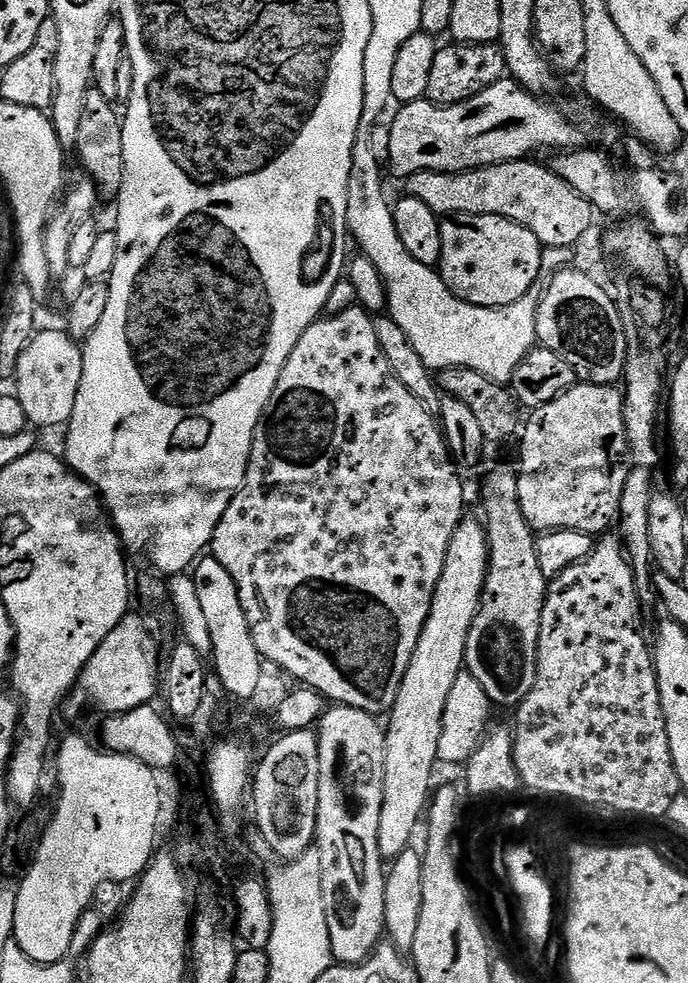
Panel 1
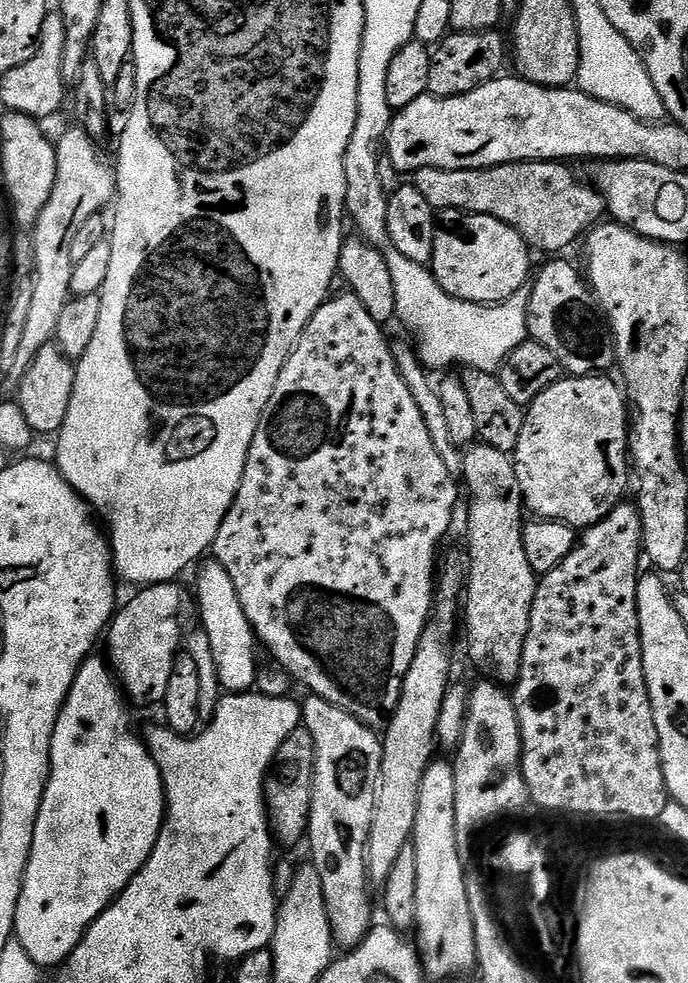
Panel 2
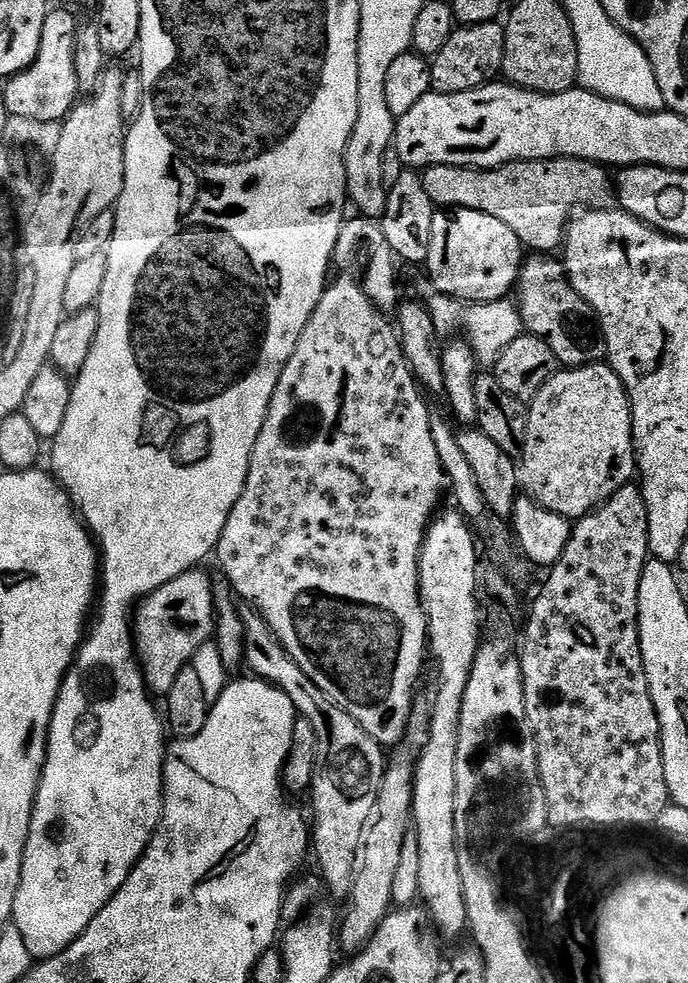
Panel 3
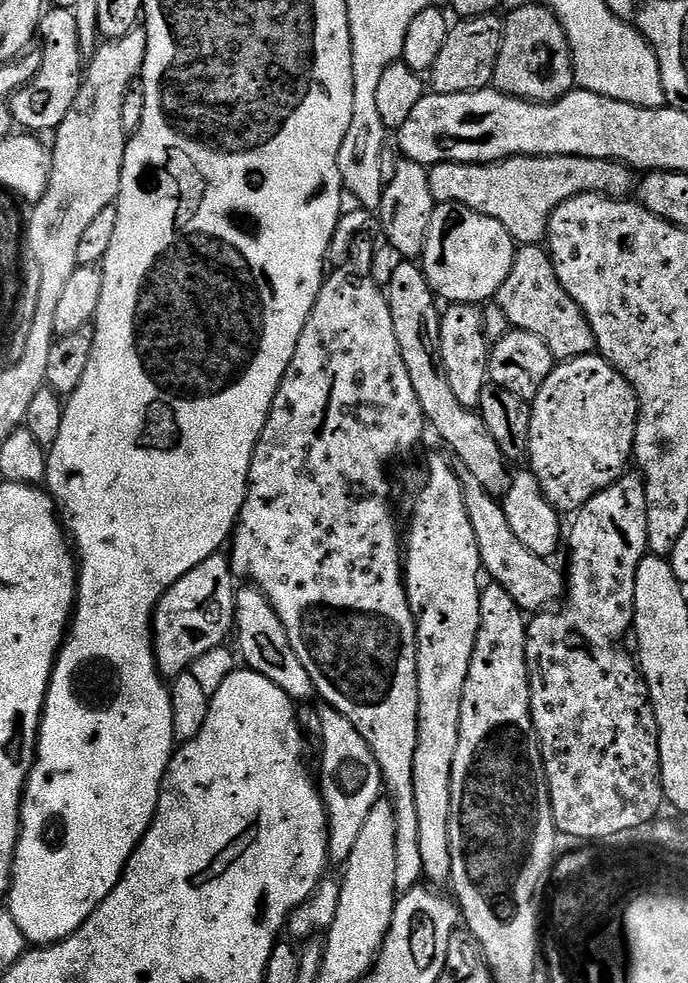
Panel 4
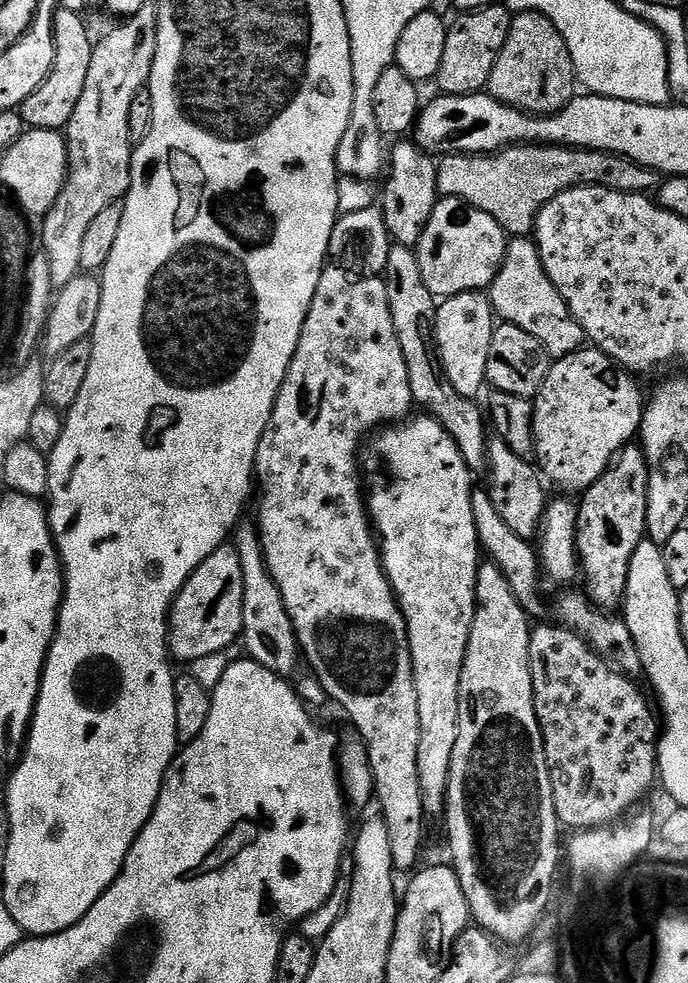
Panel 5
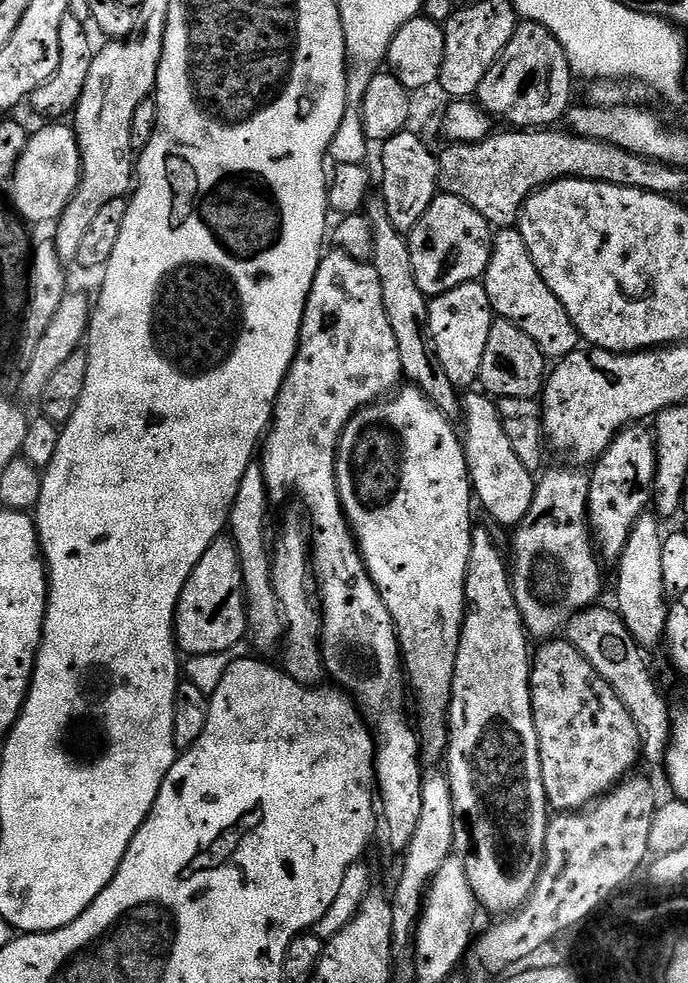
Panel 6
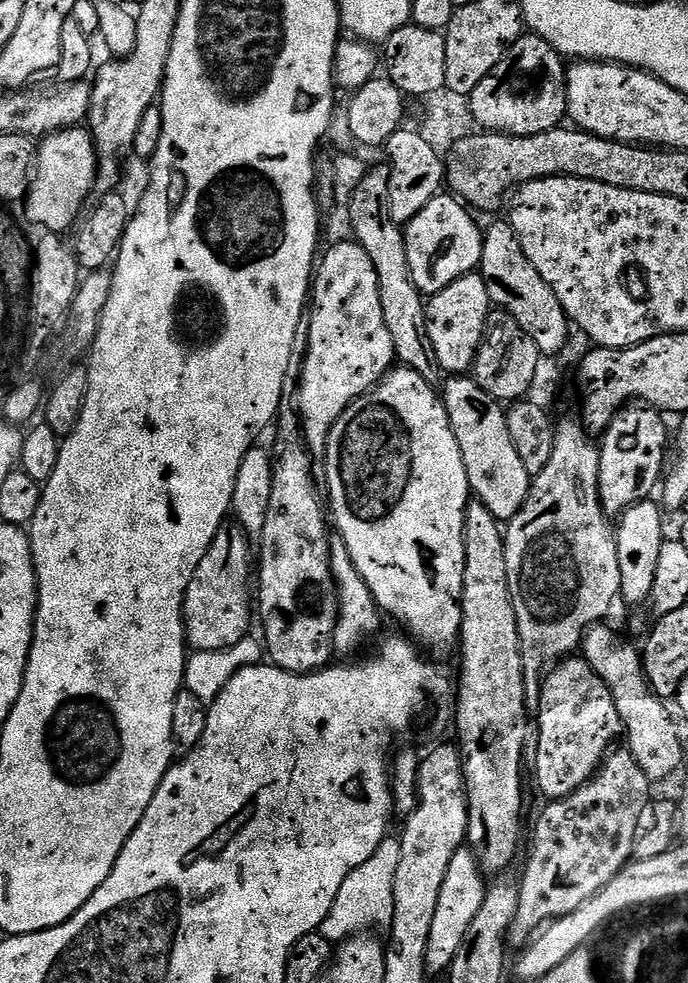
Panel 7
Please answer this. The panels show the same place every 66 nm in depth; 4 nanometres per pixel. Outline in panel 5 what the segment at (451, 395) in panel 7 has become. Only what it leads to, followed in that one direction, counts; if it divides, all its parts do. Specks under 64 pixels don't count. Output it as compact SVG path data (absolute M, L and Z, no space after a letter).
M496 438L488 446L487 476L486 490L494 502L495 509L498 510L498 515L506 521L510 530L514 530L514 534L531 541L540 531L540 521L544 518L546 507L546 484L541 473L529 461L518 458L518 454L514 454L514 450L510 450L510 446L506 446L504 440Z

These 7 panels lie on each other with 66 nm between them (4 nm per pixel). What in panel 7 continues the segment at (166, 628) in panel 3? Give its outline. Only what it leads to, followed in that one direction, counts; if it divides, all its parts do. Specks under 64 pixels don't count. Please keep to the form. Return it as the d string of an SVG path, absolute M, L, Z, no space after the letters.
M226 522L214 534L214 542L210 542L210 550L198 562L194 570L194 578L190 578L190 586L184 595L184 635L189 649L226 650L238 642L242 642L249 635L248 623L254 620L254 608L248 605L248 583L254 580L254 552L251 552L248 535L235 522Z

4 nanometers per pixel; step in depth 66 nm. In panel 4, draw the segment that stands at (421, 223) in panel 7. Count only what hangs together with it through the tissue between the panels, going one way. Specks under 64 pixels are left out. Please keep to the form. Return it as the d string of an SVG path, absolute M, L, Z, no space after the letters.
M437 204L426 234L424 277L441 301L484 306L495 301L502 282L506 282L517 247L502 222L494 222L494 218L486 218L461 204Z

